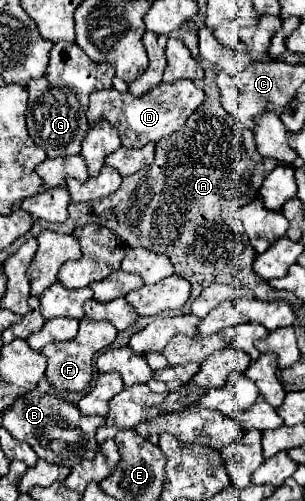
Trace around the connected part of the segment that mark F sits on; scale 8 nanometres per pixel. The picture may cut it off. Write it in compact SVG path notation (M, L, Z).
M83 317L79 321L79 331L71 341L65 343L49 343L43 347L43 355L47 357L47 371L45 377L47 381L57 389L57 391L83 391L89 387L91 381L91 365L93 359L99 351L107 349L117 337L117 329L111 323L105 321L93 321Z

